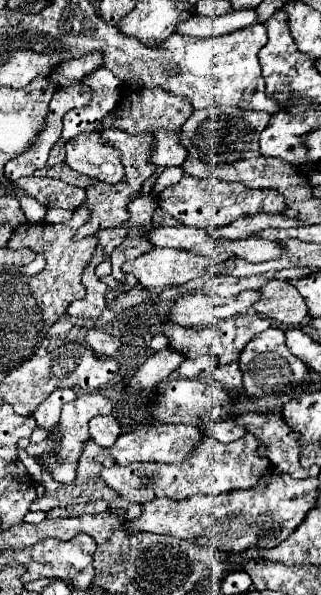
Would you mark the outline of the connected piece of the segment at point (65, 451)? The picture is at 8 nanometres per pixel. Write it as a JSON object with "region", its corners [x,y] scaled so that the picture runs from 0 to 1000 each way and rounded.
{"region":[[[262,662],[243,666],[237,672],[199,679],[193,699],[187,699],[187,719],[193,719],[193,736],[187,736],[187,753],[174,756],[174,766],[187,770],[181,776],[156,776],[150,766],[125,770],[131,783],[156,783],[168,803],[181,810],[224,810],[237,803],[237,776],[243,763],[255,760],[255,746],[280,736],[274,729],[274,709],[280,703],[305,696],[349,696],[355,679],[318,666],[318,662]]]}

